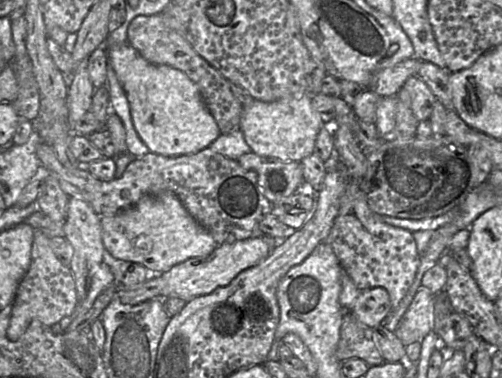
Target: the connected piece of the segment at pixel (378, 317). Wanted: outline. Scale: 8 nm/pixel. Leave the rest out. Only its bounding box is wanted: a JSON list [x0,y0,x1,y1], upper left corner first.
[350,287,392,328]

